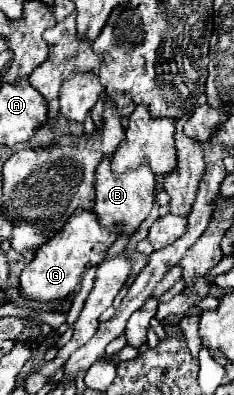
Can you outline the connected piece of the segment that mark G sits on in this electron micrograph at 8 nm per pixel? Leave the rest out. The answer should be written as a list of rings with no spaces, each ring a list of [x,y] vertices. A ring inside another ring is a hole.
[[[76,209],[76,213],[72,213],[66,225],[36,251],[34,261],[26,265],[20,277],[22,297],[28,301],[54,301],[68,297],[80,285],[84,271],[94,265],[100,265],[106,259],[106,253],[118,239],[118,235],[118,225],[106,229],[98,223],[96,213],[92,209]]]

